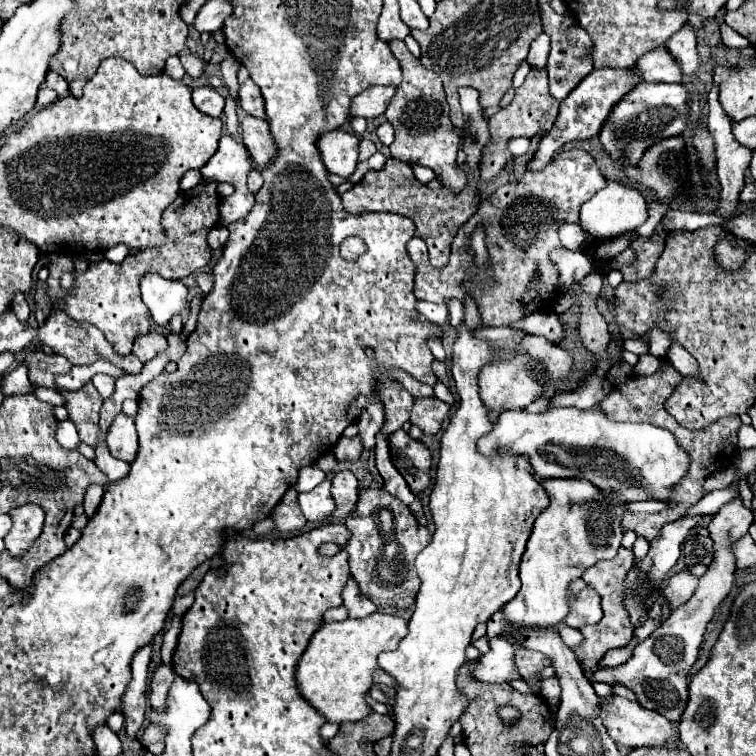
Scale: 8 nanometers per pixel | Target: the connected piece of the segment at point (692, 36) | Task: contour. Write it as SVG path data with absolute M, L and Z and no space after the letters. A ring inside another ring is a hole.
M689 24L682 26L679 32L675 32L675 34L665 42L665 46L667 46L667 50L671 52L671 56L675 56L677 62L691 62L693 66L699 64L696 32Z

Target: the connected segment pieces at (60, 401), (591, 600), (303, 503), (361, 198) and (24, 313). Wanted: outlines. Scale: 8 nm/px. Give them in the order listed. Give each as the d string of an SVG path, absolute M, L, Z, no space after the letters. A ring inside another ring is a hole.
M39 387L35 391L37 399L52 404L53 406L63 406L65 400L60 392L55 389Z
M581 578L571 582L571 590L569 590L567 600L571 606L567 620L563 620L567 626L579 628L579 626L595 624L601 620L601 616L603 616L601 596L589 584L585 584Z
M325 480L319 486L315 486L311 492L299 494L299 506L309 522L321 522L331 516L335 504L329 488L331 488L331 482Z
M389 158L387 166L383 170L369 170L357 184L351 186L343 196L343 206L349 214L363 214L363 212L395 212L401 216L407 216L415 222L415 236L419 236L423 242L427 242L429 248L429 262L433 268L443 268L449 260L449 248L451 242L463 222L467 222L479 204L477 192L473 186L467 186L461 194L453 194L447 188L431 190L419 180L415 180L411 168L397 160Z
M15 294L15 298L13 298L13 302L11 302L11 308L13 308L13 312L19 316L19 320L27 320L27 316L31 314L31 308L29 308L29 304L25 302L25 296L23 294Z

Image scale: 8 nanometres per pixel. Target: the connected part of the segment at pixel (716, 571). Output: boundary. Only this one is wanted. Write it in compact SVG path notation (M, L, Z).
M737 490L737 498L725 504L709 522L707 530L713 538L713 548L715 548L715 558L709 564L707 572L699 578L699 586L695 590L695 596L685 604L679 606L671 616L641 644L635 646L633 656L617 666L617 668L599 668L593 674L589 674L587 679L590 682L619 682L633 690L639 698L639 704L657 710L671 722L679 722L681 714L687 706L687 674L697 660L697 652L705 634L705 626L711 622L715 608L719 602L729 594L733 586L733 574L735 574L735 554L733 554L733 542L743 538L753 524L753 512L743 506L743 500Z

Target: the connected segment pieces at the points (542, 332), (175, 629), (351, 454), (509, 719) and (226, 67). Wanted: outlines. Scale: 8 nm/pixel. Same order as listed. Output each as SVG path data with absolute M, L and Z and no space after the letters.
M543 312L529 314L527 318L523 318L519 322L513 322L511 328L525 330L525 332L537 334L537 336L545 336L547 340L559 340L561 330L563 330L557 314L543 314Z
M173 616L170 627L164 634L161 647L161 659L164 664L172 663L172 656L177 646L178 637L182 627L182 616Z
M353 436L351 440L345 438L333 446L333 454L339 462L357 462L363 454L363 444L361 444L361 438L359 436Z
M501 706L499 708L499 718L501 718L501 722L505 726L511 726L511 724L515 724L519 720L519 712L515 708L511 708L511 706Z
M230 52L228 53L227 57L229 59L225 59L221 62L221 72L223 74L223 82L228 86L231 98L237 102L237 91L239 88L239 83L237 79L237 72L241 66L239 62L237 62L236 59Z

